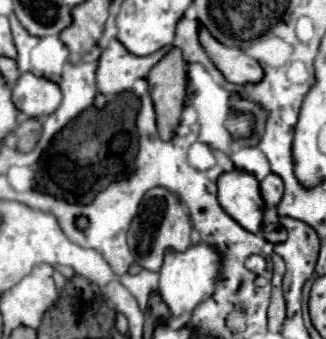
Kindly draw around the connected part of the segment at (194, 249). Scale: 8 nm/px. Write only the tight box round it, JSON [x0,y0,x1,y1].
[159,244,219,316]

